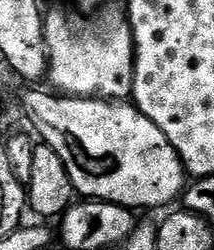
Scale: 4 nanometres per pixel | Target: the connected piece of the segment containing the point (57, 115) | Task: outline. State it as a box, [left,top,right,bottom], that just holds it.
[19,88,187,212]

